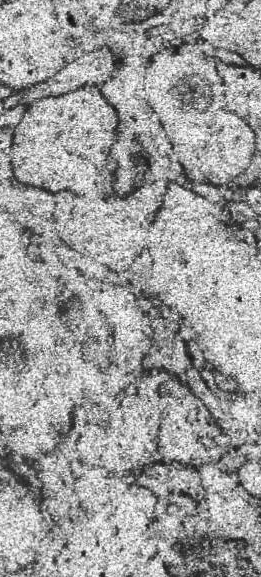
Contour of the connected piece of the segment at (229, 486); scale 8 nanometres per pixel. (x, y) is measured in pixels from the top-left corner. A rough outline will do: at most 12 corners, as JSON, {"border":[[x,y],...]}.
{"border":[[201,466],[203,488],[231,492],[239,484],[235,472],[217,466]]}

